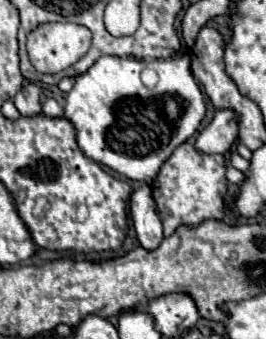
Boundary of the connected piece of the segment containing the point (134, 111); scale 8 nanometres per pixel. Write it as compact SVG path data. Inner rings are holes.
M188 54L154 62L100 56L76 78L64 100L64 116L76 130L76 142L82 154L124 178L146 184L152 184L170 152L194 136L204 114L204 98L196 80L190 76ZM146 68L158 74L158 82L152 88L140 80Z

